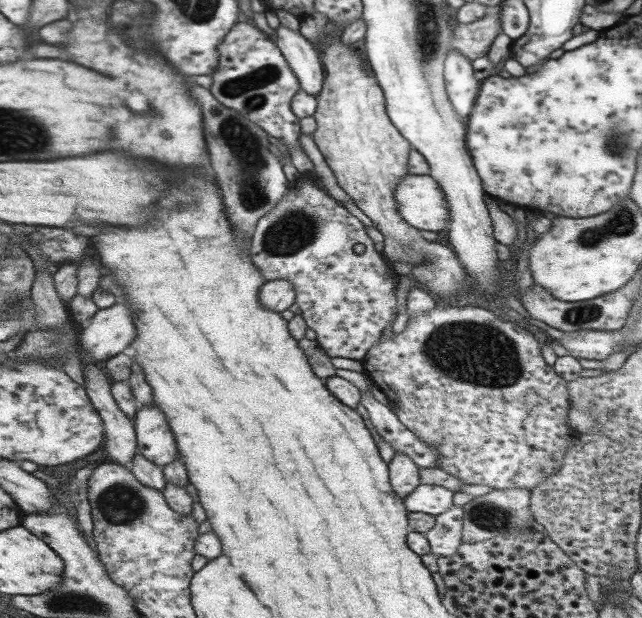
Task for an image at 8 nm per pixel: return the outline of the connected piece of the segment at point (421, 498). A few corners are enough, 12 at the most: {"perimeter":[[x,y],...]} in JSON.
{"perimeter":[[420,483],[404,498],[410,512],[437,517],[453,505],[454,493]]}

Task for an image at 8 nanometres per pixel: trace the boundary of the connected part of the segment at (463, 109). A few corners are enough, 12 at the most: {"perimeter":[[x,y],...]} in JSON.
{"perimeter":[[449,51],[444,68],[449,99],[468,116],[480,90],[472,61]]}

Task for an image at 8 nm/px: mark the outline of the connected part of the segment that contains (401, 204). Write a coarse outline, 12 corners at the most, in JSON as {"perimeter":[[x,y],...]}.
{"perimeter":[[406,175],[394,200],[414,228],[449,226],[449,204],[433,177]]}

